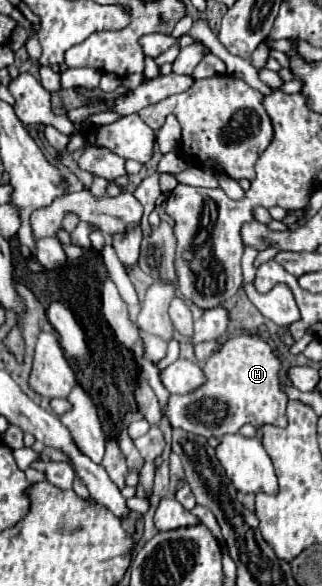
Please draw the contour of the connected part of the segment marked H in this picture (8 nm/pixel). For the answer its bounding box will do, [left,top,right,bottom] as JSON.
[164,334,288,438]

